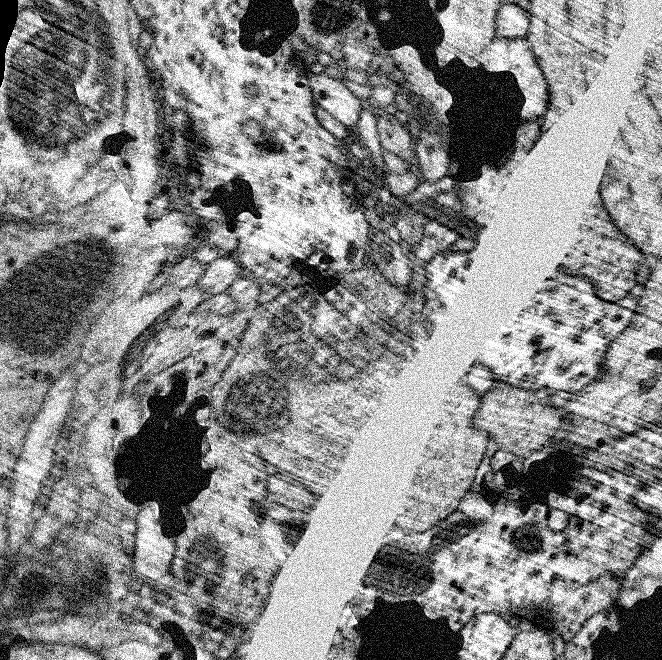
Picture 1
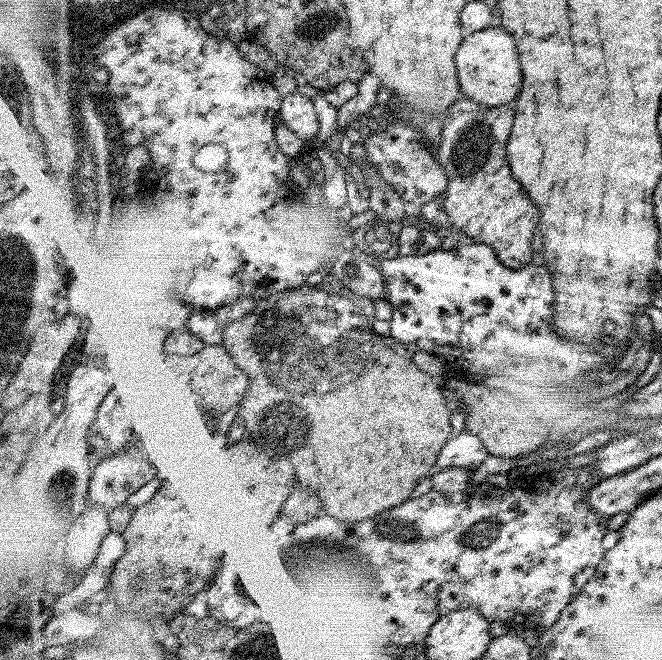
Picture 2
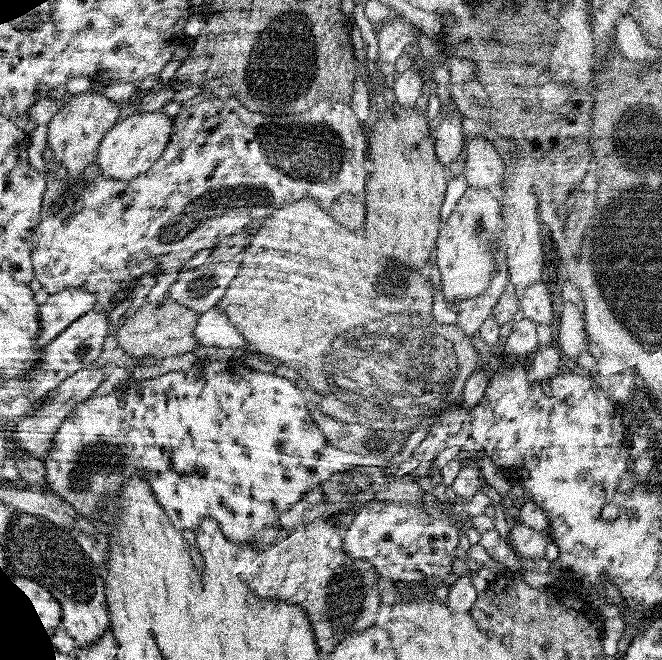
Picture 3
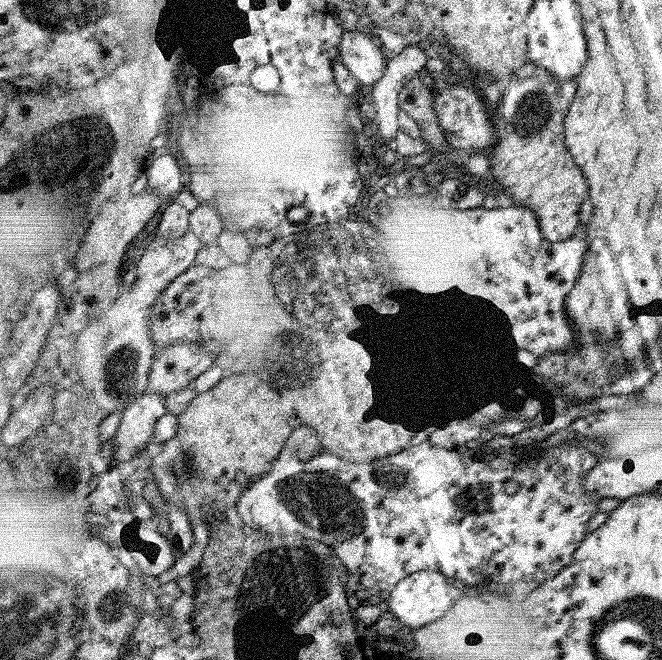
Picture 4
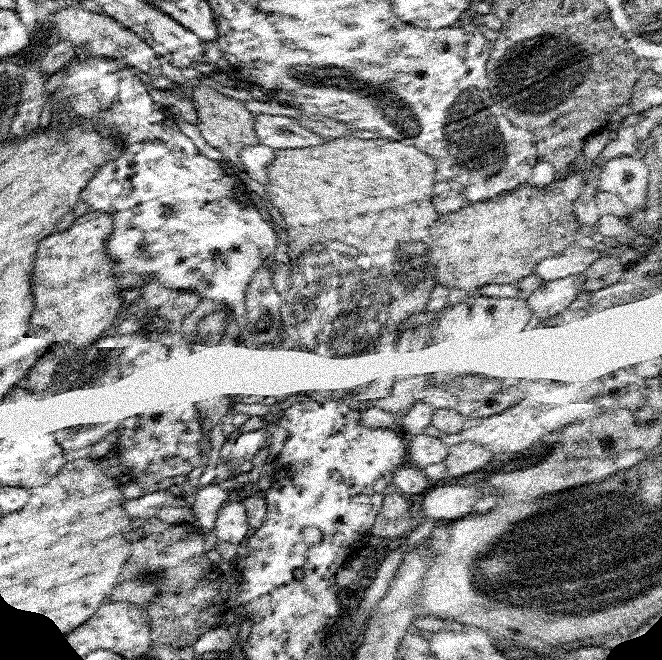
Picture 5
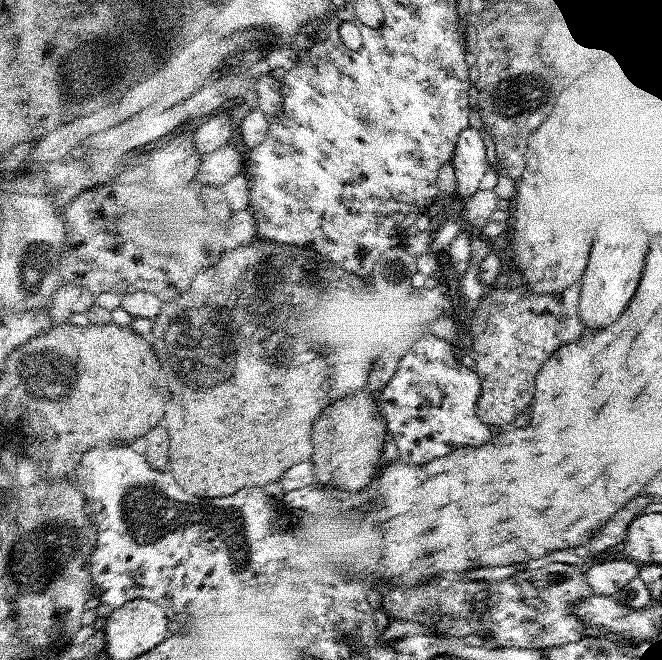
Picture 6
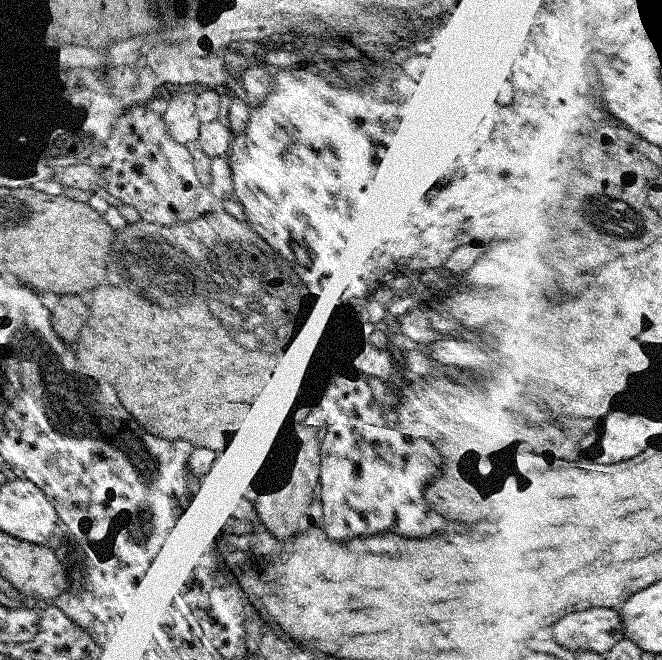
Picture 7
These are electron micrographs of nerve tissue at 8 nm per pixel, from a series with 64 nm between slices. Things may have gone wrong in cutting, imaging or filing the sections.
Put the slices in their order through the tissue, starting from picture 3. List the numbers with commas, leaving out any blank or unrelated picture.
3, 5, 2, 4, 1, 7, 6

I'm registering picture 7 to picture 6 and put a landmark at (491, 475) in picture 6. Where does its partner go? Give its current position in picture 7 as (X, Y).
(421, 573)

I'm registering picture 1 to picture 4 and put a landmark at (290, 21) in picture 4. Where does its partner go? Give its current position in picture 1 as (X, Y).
(254, 71)

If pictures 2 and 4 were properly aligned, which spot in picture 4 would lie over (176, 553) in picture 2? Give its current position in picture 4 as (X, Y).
(222, 445)

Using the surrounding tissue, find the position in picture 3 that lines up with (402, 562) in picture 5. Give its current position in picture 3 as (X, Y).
(658, 386)

